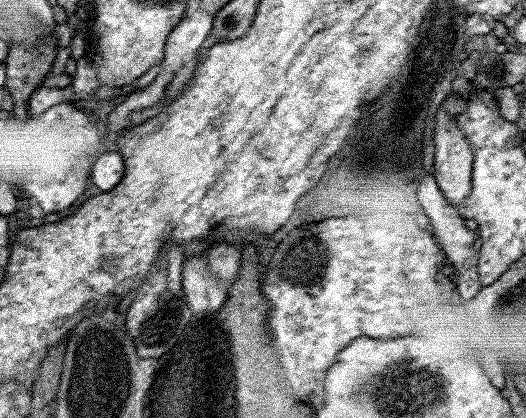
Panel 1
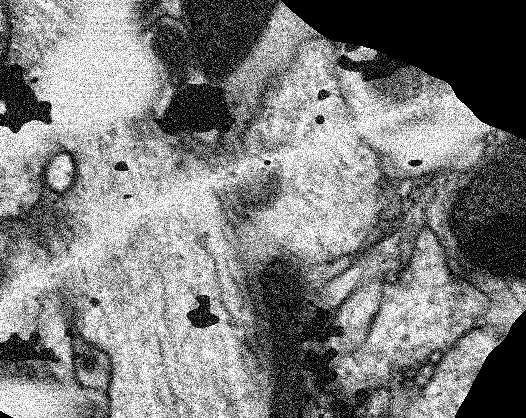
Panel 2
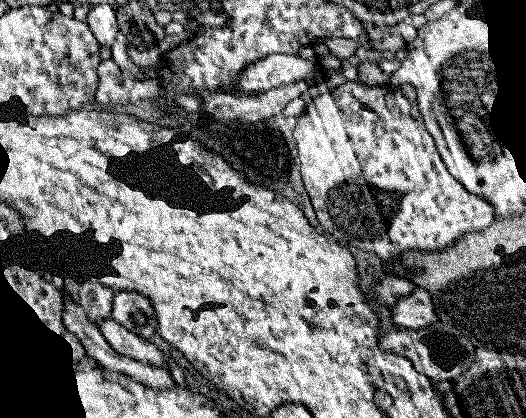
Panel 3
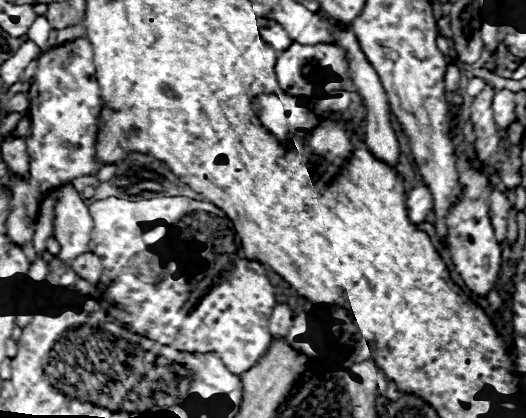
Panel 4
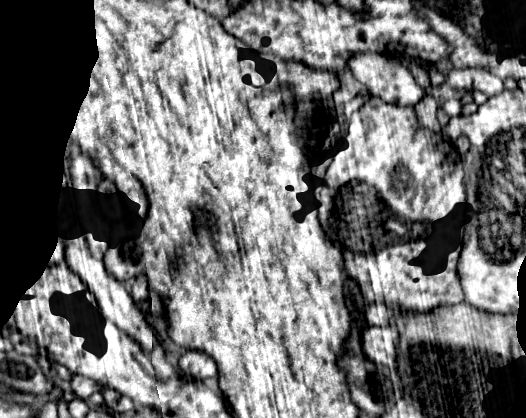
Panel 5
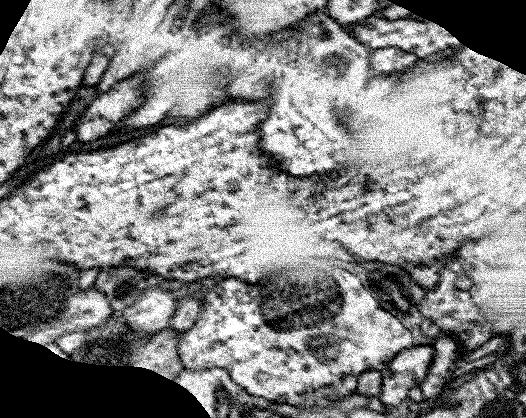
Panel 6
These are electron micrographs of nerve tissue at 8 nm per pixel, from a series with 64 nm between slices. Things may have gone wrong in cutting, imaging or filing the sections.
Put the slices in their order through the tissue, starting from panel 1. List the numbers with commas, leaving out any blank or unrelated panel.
1, 2, 3, 5, 4, 6

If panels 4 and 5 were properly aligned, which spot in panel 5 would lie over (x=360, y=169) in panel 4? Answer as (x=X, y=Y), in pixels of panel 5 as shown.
(x=189, y=296)

